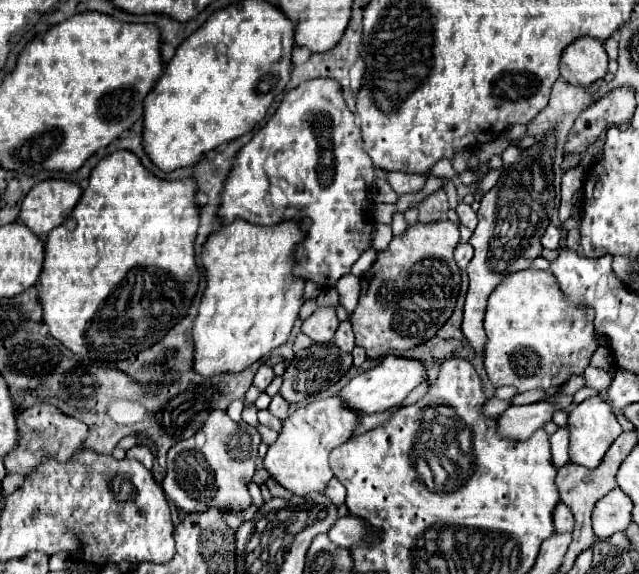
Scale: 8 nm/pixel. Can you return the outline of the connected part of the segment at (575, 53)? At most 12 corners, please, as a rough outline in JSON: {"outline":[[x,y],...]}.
{"outline":[[580,37],[562,53],[560,75],[588,87],[608,71],[604,43]]}

